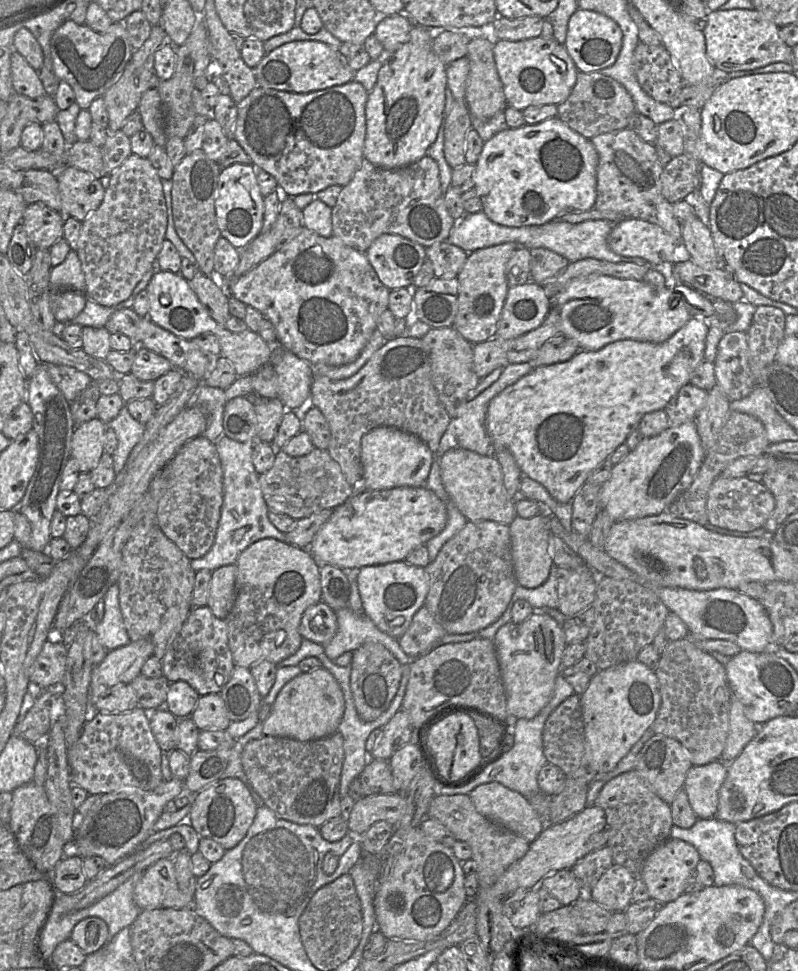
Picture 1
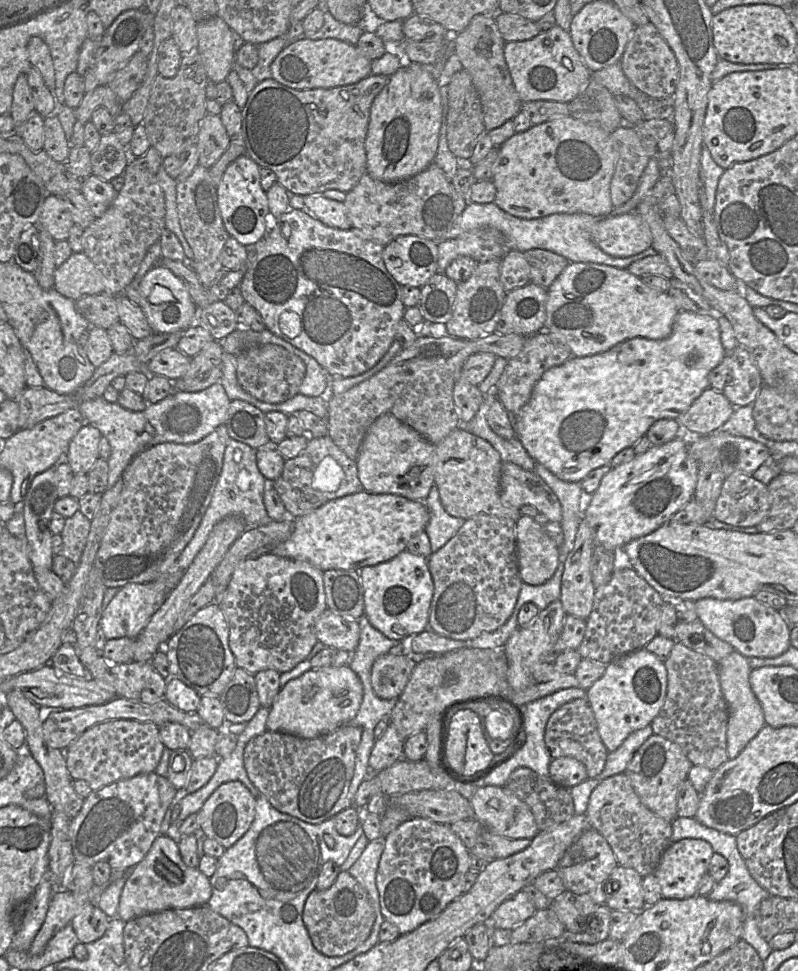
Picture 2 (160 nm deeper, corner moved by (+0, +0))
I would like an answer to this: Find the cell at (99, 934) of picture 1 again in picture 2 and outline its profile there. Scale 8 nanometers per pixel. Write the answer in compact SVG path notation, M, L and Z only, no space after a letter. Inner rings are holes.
M86 905L71 921L80 943L100 939L107 930L110 918L96 905Z

